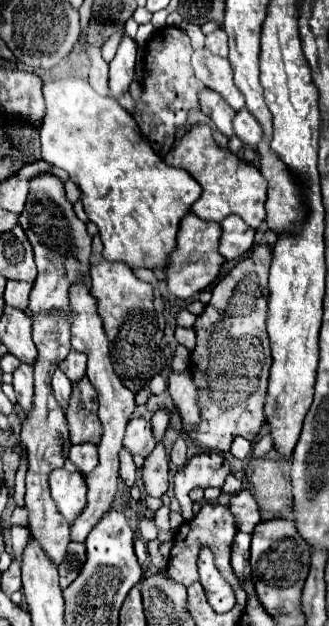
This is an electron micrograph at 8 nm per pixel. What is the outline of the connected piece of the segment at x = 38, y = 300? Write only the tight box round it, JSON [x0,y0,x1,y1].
[18,173,92,315]

